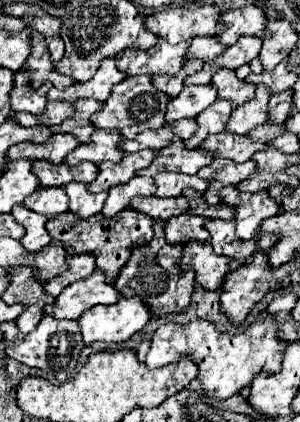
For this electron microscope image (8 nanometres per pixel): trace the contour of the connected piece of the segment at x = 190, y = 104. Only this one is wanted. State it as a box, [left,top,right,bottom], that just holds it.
[166,85,218,123]

